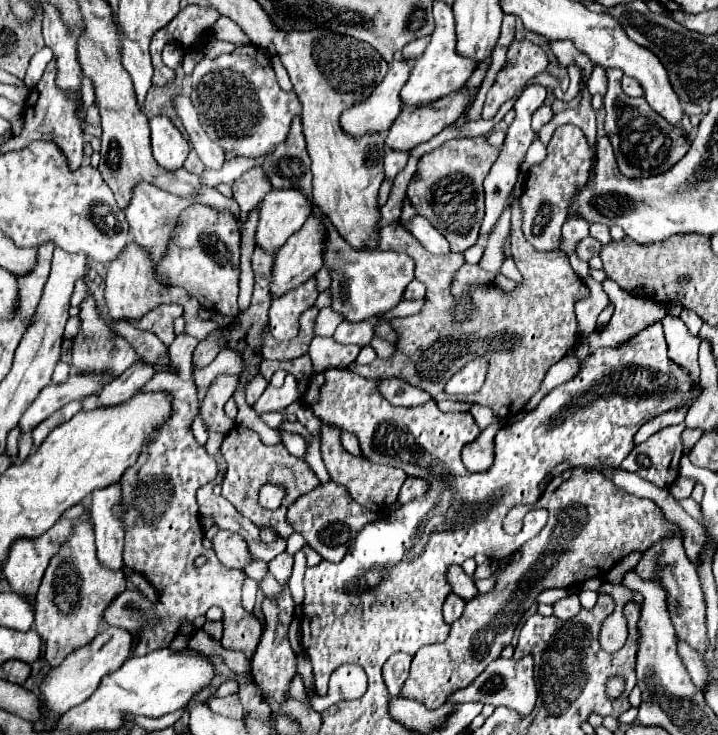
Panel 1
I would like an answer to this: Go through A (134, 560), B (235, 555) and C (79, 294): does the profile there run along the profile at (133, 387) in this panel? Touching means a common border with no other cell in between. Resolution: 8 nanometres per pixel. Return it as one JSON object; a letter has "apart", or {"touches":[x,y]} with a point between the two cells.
{"A":{"touches":[147,381]},"B":"apart","C":"apart"}

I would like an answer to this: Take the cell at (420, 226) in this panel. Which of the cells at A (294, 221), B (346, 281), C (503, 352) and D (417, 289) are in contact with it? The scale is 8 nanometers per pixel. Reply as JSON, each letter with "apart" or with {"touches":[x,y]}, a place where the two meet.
{"A":"apart","B":"apart","C":{"touches":[422,244]},"D":"apart"}

